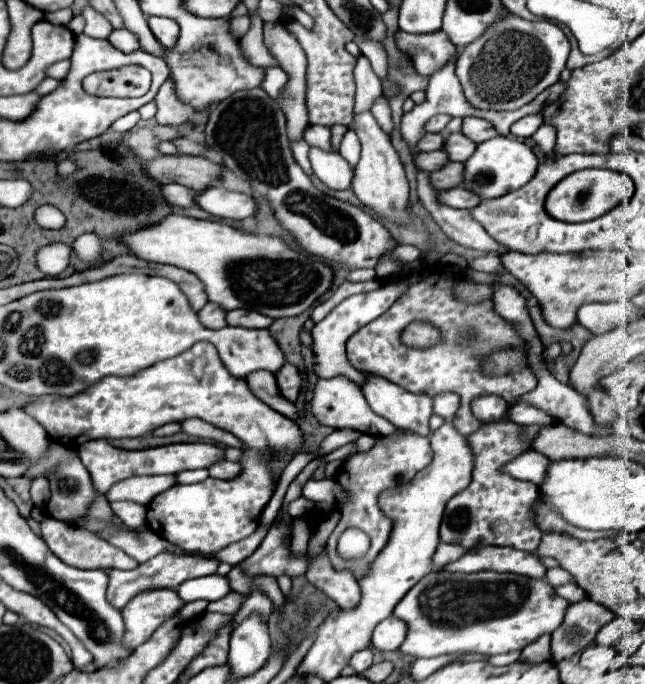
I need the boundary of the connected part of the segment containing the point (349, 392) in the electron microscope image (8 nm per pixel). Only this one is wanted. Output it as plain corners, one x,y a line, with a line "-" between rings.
347,376
319,378
315,384
315,390
313,390
313,398
311,398
311,412
319,420
319,424
325,424
331,428
349,428
349,430
357,430
357,432
363,432
369,436
389,436
389,434
395,434
395,430
397,430
389,420
385,420
383,416
377,416
369,408
367,400
361,392
361,386
351,384
351,380

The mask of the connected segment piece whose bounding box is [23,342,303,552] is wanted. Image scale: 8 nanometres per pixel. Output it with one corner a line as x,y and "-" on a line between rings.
195,342
187,352
181,352
175,358
163,360
151,368
145,368
143,372
137,372
135,376
123,376
123,378
103,378
99,384
93,384
87,388
87,392
79,392
79,396
39,396
33,398
29,404
23,406
23,412
33,416
47,434
69,448
79,448
87,440
113,440
113,438
135,438
143,436
147,432
153,432
155,428
167,424
167,422
181,422
187,418
201,418
221,430
231,432
237,436
243,444
243,456
239,460
241,474
233,480
219,480
219,478
207,478
197,484
175,484
173,488
161,492
151,500
147,506
147,524
149,530
153,530
157,536
163,536
171,544
191,550
191,552
217,552
237,540
247,538
259,524
259,516
263,508
267,506
267,500
271,500
277,478
275,472
269,468
269,456
271,454
283,454
291,452
297,454
303,446
303,432
297,426
295,420
271,410
265,402
257,400
245,380
239,380
231,376
223,362
217,356
217,350
209,342

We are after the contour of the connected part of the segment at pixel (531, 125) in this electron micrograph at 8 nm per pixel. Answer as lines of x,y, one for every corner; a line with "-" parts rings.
529,114
521,120
517,120
513,126
511,126
511,134
519,136
519,138
529,138
535,134
535,130
543,124
543,118
541,114

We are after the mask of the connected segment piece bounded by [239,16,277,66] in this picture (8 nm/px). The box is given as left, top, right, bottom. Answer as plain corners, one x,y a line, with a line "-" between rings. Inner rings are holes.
251,16
251,28
239,40
239,46
241,46
245,60
251,66
273,66
273,64
277,64
263,44
263,20
259,16

